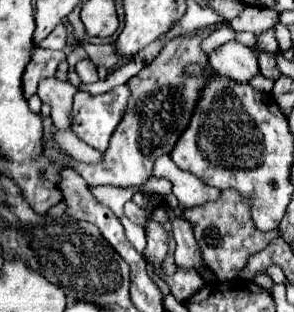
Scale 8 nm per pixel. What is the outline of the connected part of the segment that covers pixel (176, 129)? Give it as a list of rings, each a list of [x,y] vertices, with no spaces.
[[[203,33],[201,37],[169,41],[149,65],[145,65],[135,77],[129,79],[129,107],[123,117],[123,123],[119,123],[119,127],[115,129],[115,135],[111,137],[109,149],[105,151],[101,163],[87,165],[79,161],[69,161],[55,149],[49,149],[45,153],[57,163],[77,169],[89,185],[115,185],[139,189],[147,179],[151,179],[155,159],[161,157],[161,153],[169,153],[175,147],[179,135],[191,119],[191,113],[199,99],[199,91],[203,87],[203,79],[185,77],[183,69],[187,63],[197,63],[201,67],[207,65],[207,55],[199,47],[205,35],[207,33]]]

